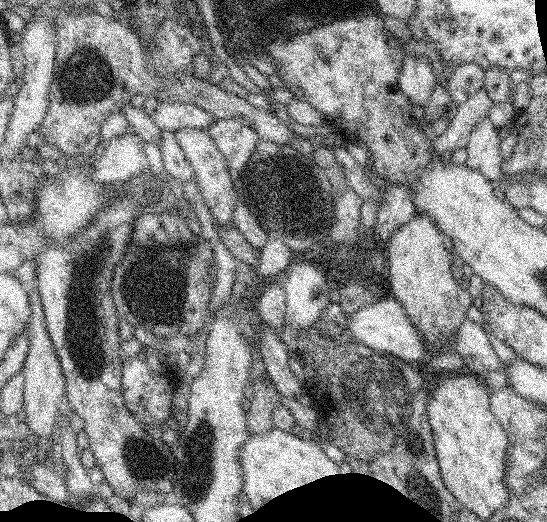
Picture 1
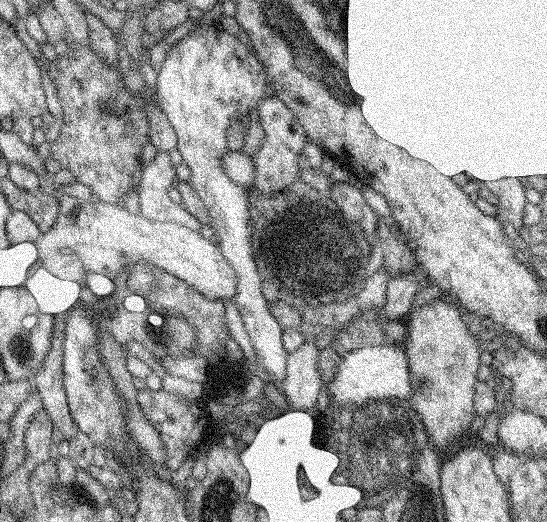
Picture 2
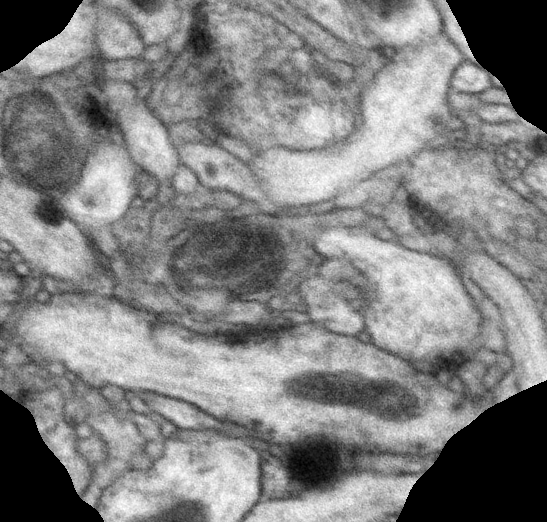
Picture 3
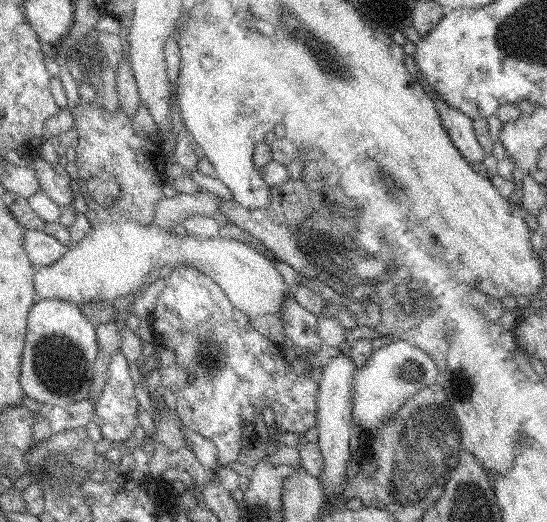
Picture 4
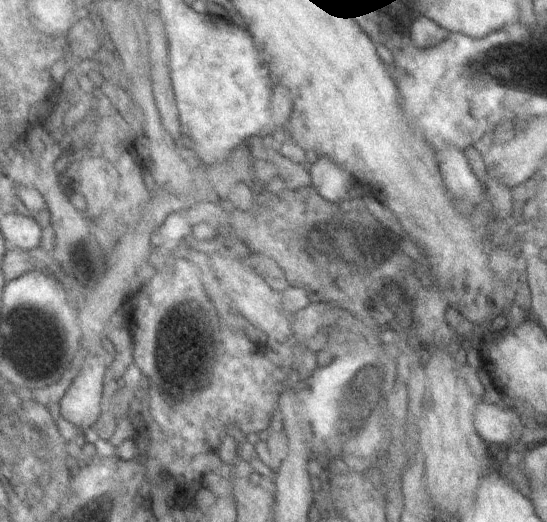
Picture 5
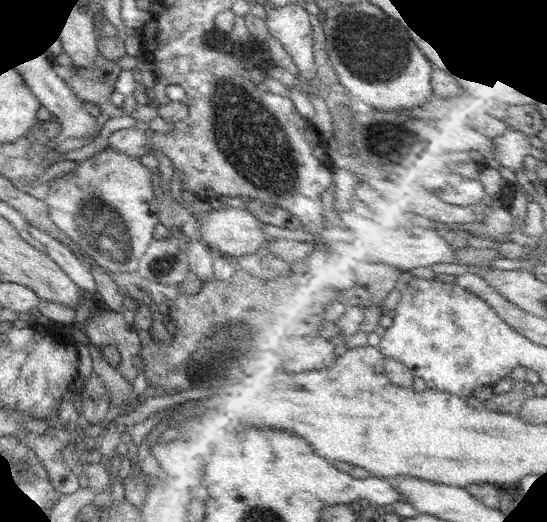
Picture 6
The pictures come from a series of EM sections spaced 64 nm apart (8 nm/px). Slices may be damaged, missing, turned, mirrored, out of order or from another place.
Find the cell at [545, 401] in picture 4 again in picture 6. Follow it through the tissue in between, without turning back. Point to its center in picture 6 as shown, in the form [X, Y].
[18, 297]

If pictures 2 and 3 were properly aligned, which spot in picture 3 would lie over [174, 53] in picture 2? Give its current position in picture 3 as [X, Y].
[464, 305]

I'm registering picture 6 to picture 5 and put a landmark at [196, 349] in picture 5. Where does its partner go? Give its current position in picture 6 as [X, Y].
[248, 146]

